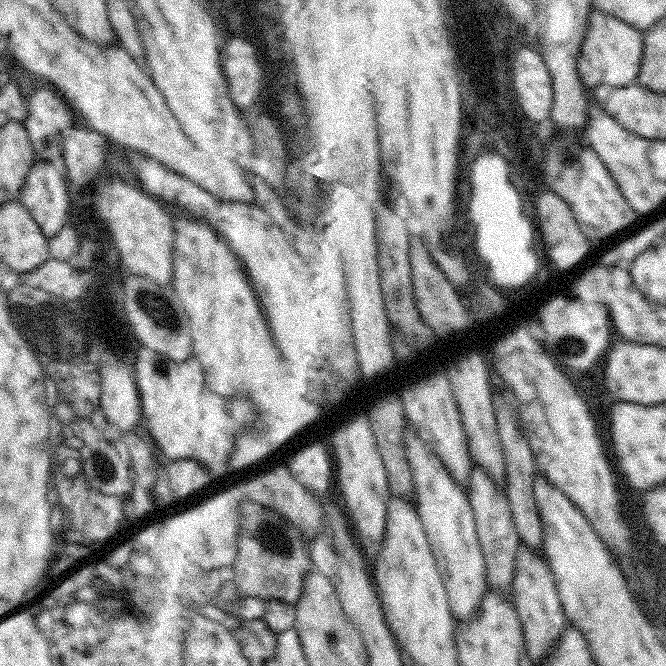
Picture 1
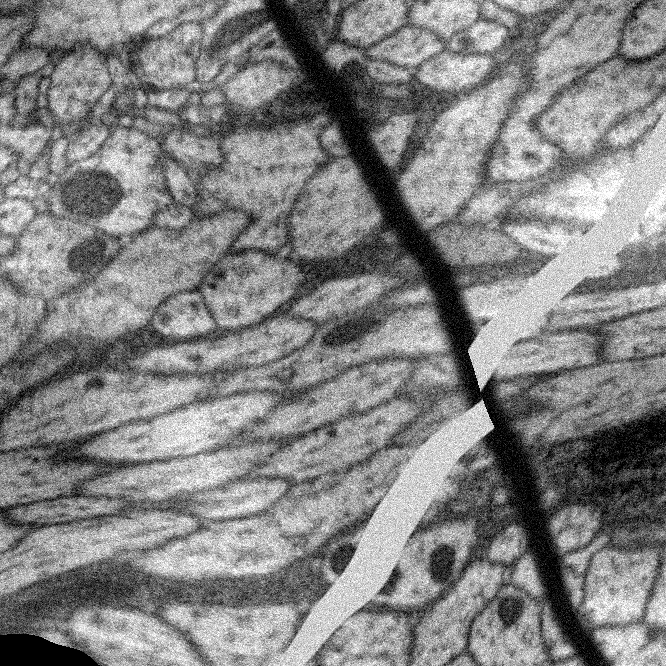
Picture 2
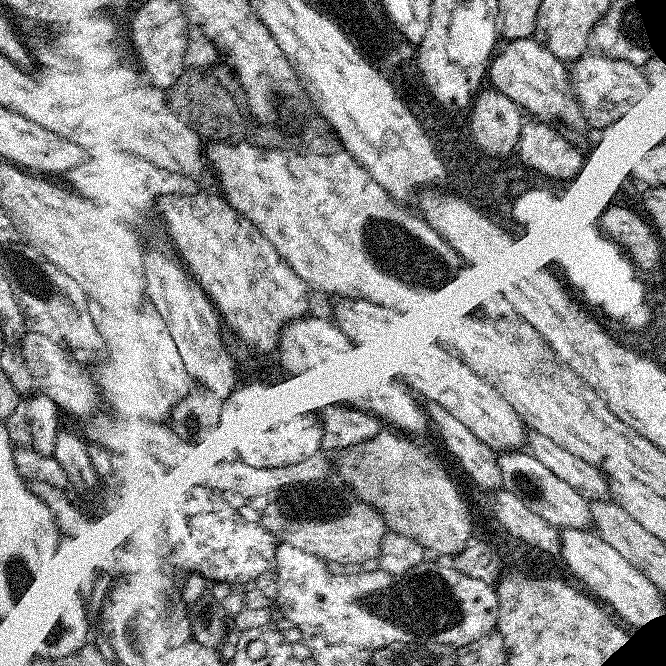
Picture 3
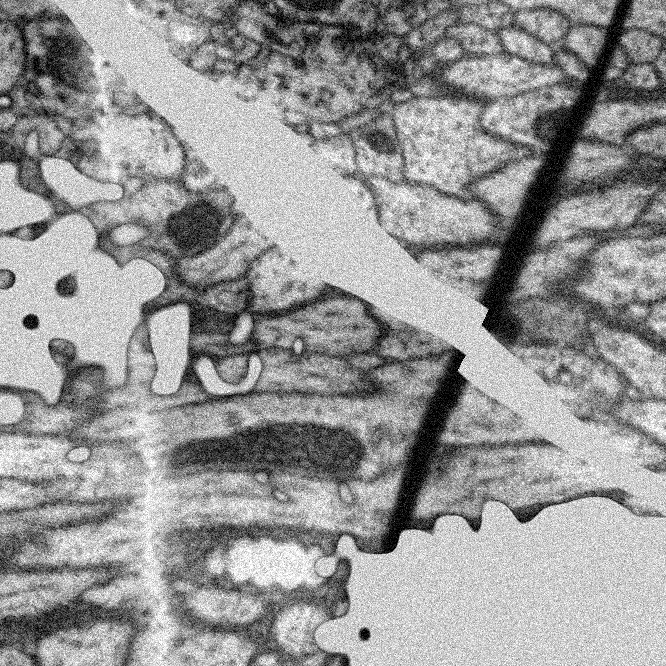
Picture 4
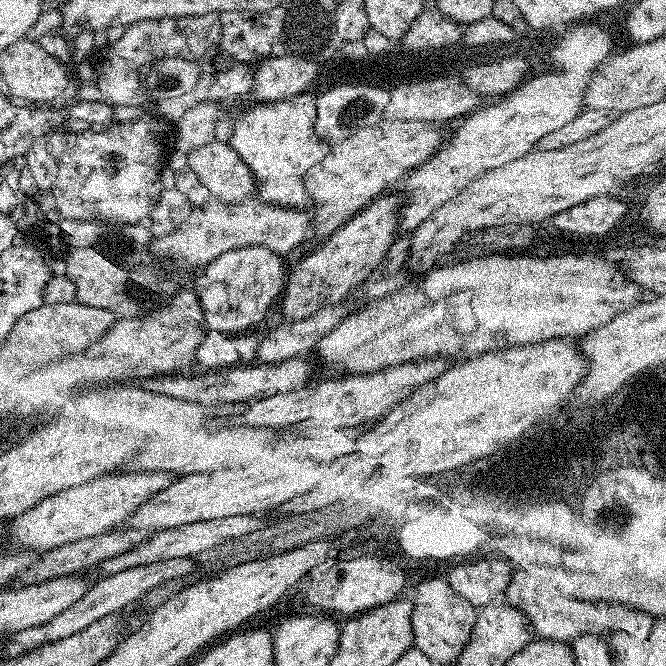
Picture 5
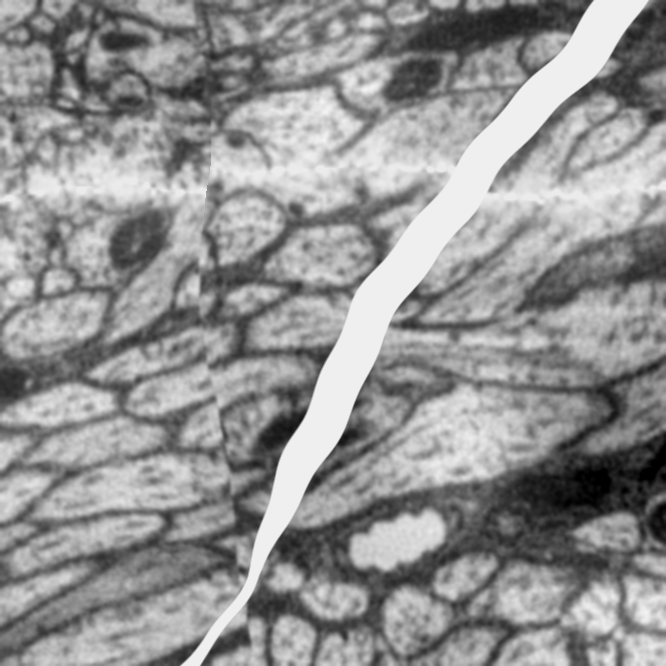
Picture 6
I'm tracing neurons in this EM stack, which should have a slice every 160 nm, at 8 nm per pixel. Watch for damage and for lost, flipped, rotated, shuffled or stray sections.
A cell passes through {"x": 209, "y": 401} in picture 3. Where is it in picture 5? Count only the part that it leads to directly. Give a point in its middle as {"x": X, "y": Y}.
{"x": 228, "y": 177}

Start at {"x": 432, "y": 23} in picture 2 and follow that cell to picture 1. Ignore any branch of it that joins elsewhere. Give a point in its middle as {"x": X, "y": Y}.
{"x": 14, "y": 152}

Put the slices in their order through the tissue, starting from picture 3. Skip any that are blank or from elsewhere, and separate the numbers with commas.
3, 4, 6, 5, 1, 2

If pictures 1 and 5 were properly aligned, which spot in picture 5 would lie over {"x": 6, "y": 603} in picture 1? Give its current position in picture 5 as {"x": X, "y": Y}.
{"x": 14, "y": 19}

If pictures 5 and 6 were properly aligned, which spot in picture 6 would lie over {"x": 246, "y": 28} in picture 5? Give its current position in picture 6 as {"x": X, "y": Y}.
{"x": 219, "y": 30}

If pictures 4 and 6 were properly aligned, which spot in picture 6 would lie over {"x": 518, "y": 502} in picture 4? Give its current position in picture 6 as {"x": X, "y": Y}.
{"x": 614, "y": 446}

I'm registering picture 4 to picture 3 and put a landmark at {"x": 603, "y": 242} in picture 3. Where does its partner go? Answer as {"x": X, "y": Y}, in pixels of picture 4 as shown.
{"x": 229, "y": 586}

